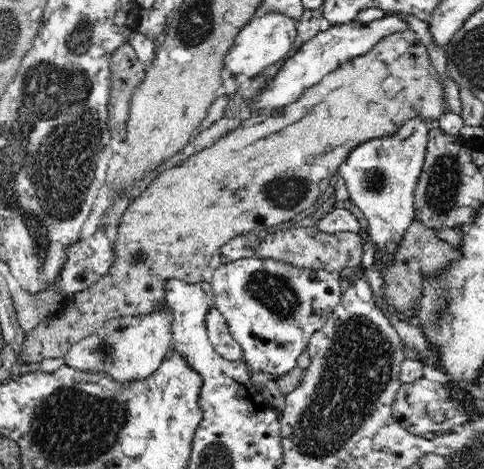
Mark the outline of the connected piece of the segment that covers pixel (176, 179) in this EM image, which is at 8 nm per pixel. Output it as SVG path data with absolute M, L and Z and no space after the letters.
M410 28L392 32L390 35L382 37L378 44L366 55L358 56L337 66L333 72L326 74L326 76L320 80L319 84L316 84L313 88L300 94L298 100L294 100L294 102L282 106L278 114L272 114L271 117L260 123L248 126L247 128L242 127L224 134L213 146L202 149L191 155L180 166L166 171L166 174L161 173L162 176L159 175L158 180L152 182L152 184L146 188L146 192L144 192L140 198L136 198L136 200L130 204L130 208L126 210L126 214L122 216L122 222L120 222L120 228L117 232L117 241L112 245L113 250L117 253L117 266L111 270L109 275L101 278L98 283L93 284L93 286L87 288L86 291L77 292L75 295L69 297L69 302L55 316L41 320L32 330L25 333L22 350L20 350L19 354L16 354L18 369L29 368L34 362L40 362L40 360L44 360L44 358L62 358L75 342L92 334L92 332L98 330L98 328L109 320L119 319L125 316L152 315L157 310L168 311L168 313L172 314L171 306L169 306L169 302L166 299L165 288L165 284L169 280L176 279L186 284L202 282L204 269L208 268L212 256L214 256L214 253L220 246L234 240L238 235L252 230L264 232L265 229L271 226L276 226L284 221L290 221L297 214L306 210L306 208L313 206L317 198L322 196L324 187L327 185L328 181L330 181L330 178L334 176L335 173L339 172L339 168L348 160L354 148L357 148L360 144L365 144L365 142L369 140L380 138L380 136L398 130L398 126L400 126L404 120L408 120L408 118L412 118L412 116L418 116L418 114L429 118L432 123L437 123L438 116L444 112L444 99L442 99L444 98L444 93L441 84L439 84L436 78L436 72L434 72L430 64L431 61L427 53L427 47L420 41L417 32L414 32L414 30Z

